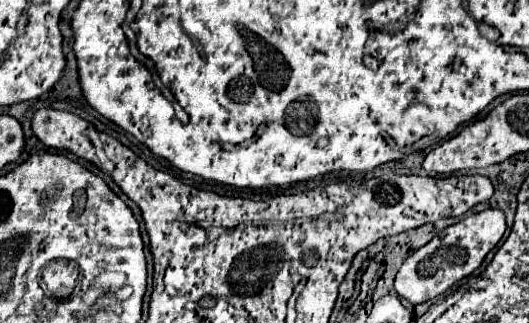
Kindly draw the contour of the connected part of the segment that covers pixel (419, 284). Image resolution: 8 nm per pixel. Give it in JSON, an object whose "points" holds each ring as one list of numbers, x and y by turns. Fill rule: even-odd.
{"points":[[482,210,482,212,470,214,470,216,462,218,460,222,444,228,426,246,416,250,402,264,402,268,398,270,396,282,394,282,396,292,410,304,422,304,426,300,432,300,432,298,444,294,452,284,456,284,458,280,462,280,462,278,470,276,474,270,478,270,478,266,484,262,486,254,504,236,504,230,506,230,506,222,504,222,502,210],[432,266,438,268,438,270,434,270,434,274,432,274,432,270,428,270]]}

